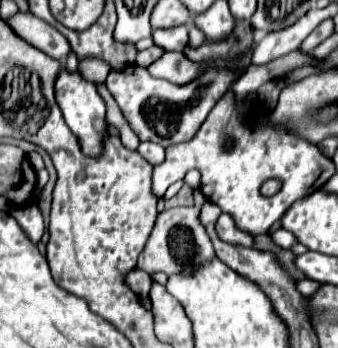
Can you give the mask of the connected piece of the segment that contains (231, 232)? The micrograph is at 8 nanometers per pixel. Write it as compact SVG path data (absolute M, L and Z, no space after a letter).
M221 214L219 222L217 222L217 234L219 234L221 240L225 240L225 242L241 244L241 246L253 246L253 240L255 240L253 234L241 232L241 230L235 226L233 216L229 216L229 214Z

